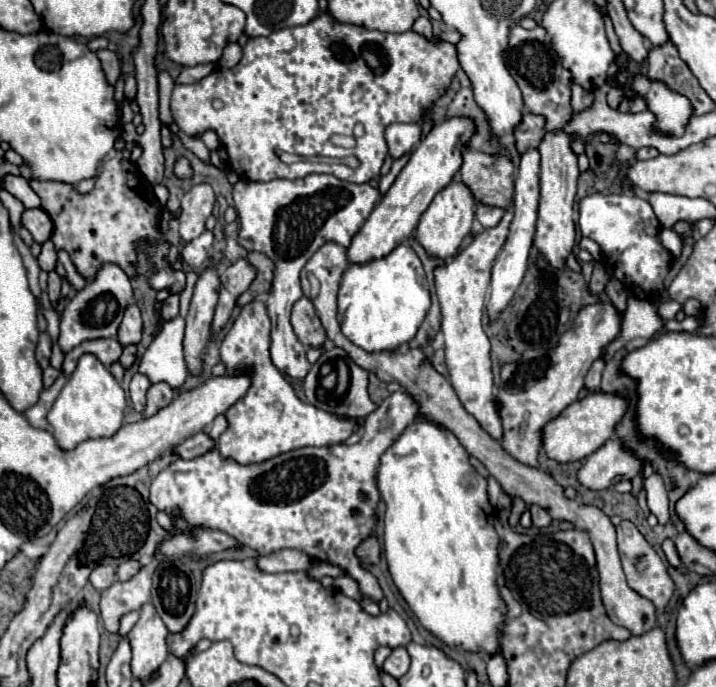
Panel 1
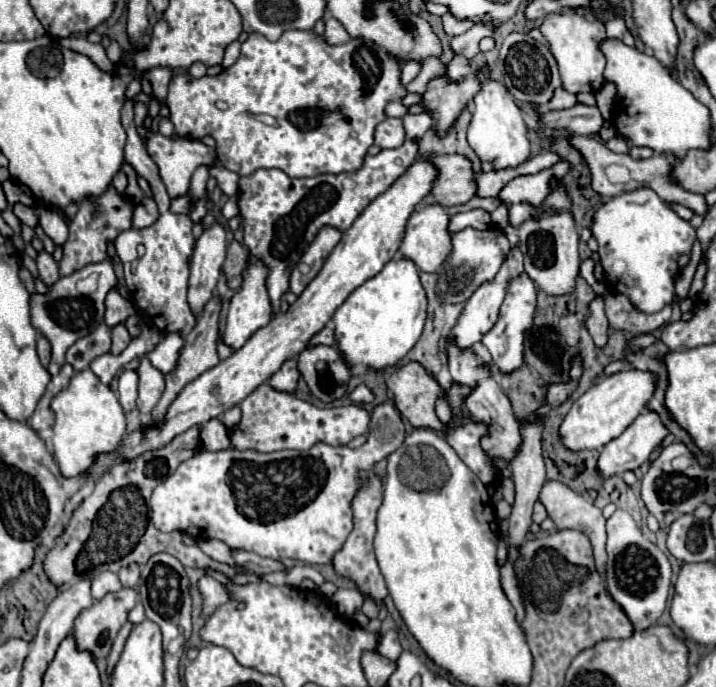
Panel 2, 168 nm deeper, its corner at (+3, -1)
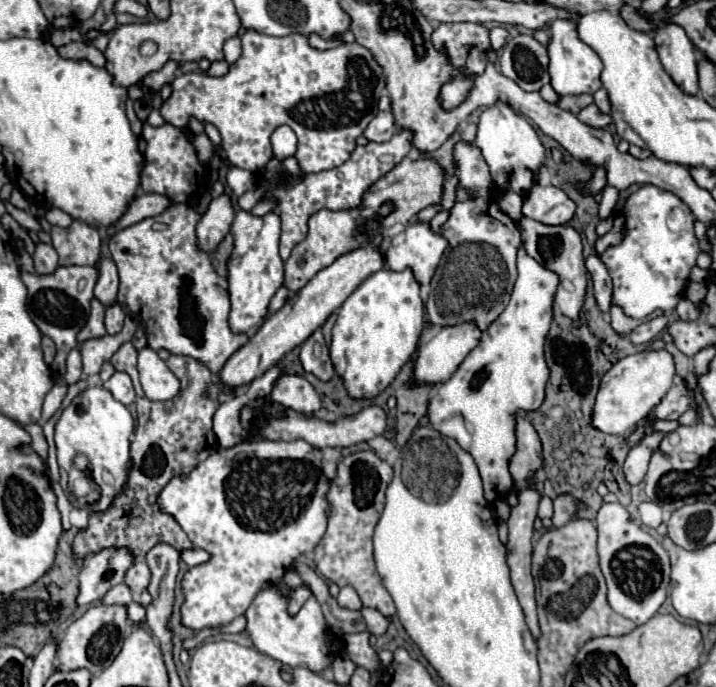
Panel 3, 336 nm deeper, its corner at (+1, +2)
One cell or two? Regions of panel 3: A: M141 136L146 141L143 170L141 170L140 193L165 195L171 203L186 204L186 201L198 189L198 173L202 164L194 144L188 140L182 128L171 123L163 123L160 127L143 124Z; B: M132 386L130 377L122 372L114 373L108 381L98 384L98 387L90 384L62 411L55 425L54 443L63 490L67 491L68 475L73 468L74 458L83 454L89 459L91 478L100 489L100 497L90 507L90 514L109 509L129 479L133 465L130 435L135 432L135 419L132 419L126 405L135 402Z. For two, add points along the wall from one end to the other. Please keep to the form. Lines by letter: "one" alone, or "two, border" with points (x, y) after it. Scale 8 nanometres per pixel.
A: one
B: two, border (100, 384), (119, 402), (125, 405)

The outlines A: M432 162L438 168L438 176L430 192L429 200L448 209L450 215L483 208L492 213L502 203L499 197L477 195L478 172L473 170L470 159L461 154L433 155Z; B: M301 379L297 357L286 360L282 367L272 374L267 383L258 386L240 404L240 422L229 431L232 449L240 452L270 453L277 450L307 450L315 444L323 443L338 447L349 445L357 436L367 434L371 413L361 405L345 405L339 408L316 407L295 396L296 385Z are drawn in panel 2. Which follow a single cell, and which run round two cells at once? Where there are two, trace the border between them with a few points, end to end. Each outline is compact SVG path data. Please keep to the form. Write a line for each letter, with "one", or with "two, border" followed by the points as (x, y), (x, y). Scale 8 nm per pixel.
A: two, border (476, 196), (466, 203), (453, 205), (448, 209)
B: two, border (267, 382), (277, 389), (294, 393)

